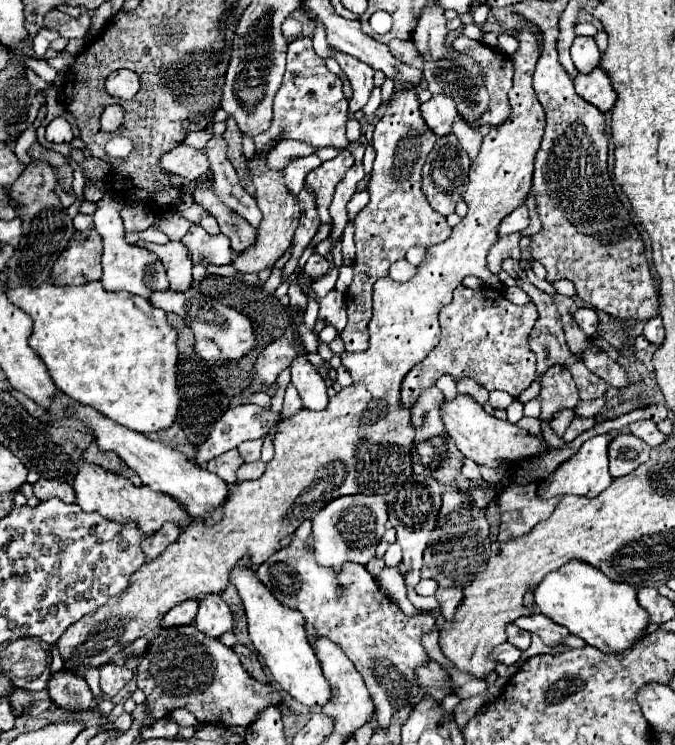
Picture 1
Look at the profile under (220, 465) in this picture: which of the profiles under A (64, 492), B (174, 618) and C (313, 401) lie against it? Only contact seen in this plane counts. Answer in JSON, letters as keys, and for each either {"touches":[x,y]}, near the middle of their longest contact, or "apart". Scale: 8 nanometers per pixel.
{"A":"apart","B":"apart","C":"apart"}

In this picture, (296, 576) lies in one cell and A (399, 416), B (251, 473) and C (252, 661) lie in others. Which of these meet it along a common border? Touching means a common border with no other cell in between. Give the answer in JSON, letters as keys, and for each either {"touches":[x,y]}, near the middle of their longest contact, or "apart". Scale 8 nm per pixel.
{"A":{"touches":[300,524]},"B":"apart","C":"apart"}

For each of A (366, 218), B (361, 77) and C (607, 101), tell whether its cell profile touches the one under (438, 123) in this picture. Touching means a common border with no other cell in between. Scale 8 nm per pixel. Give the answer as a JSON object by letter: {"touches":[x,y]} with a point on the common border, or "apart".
{"A":{"touches":[426,123]},"B":"apart","C":"apart"}

